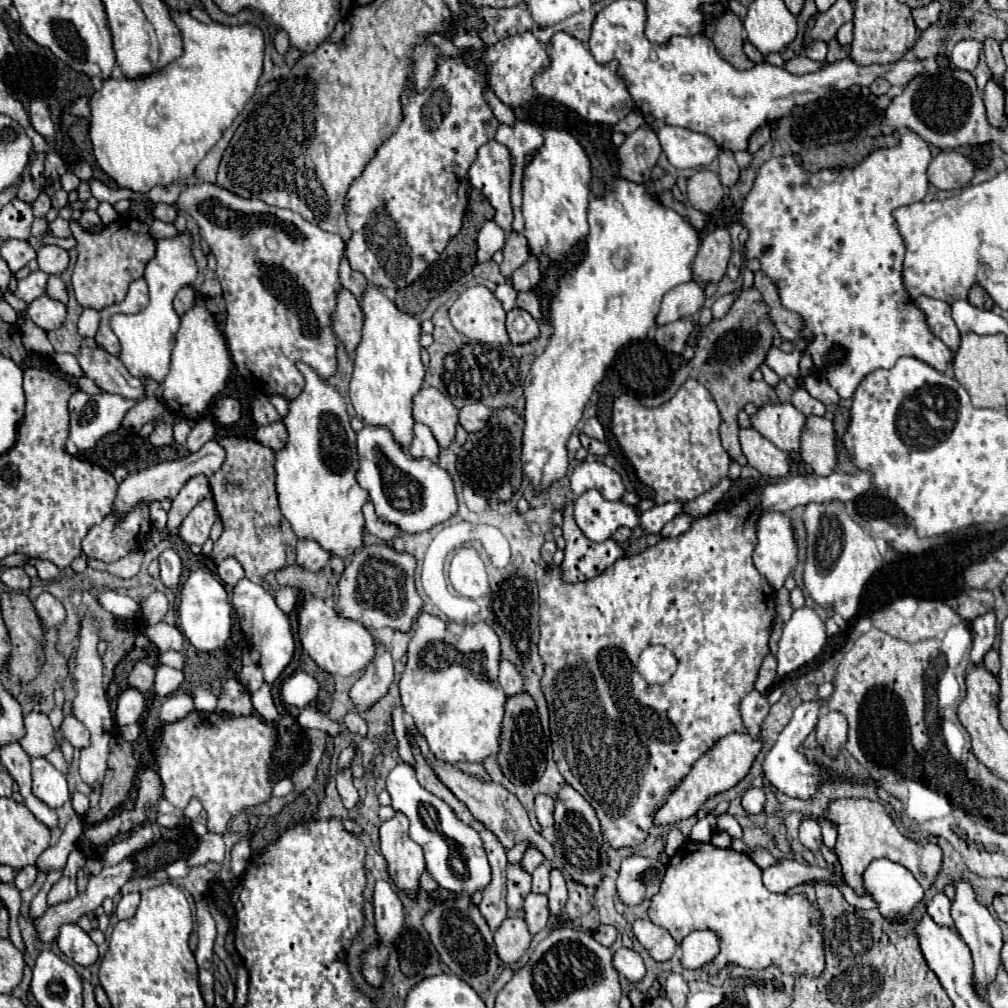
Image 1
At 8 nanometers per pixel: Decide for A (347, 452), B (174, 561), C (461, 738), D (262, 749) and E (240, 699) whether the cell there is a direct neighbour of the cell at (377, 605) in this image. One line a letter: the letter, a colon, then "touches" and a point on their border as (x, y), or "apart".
A: touches (354, 553)
B: apart
C: touches (414, 620)
D: apart
E: apart

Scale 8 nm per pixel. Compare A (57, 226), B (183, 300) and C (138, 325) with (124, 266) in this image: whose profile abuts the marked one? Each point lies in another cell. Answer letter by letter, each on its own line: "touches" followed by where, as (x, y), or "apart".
A: touches (70, 227)
B: apart
C: touches (150, 259)

